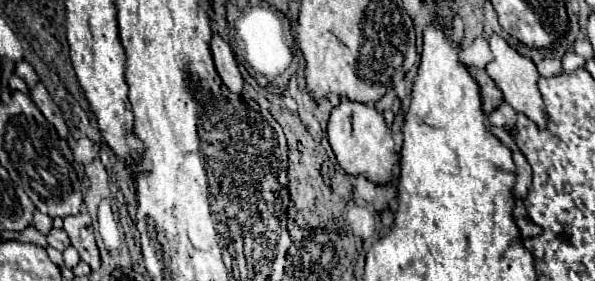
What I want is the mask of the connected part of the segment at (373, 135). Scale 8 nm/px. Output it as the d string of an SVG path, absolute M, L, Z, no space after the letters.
M341 98L339 106L333 108L329 126L327 126L327 138L335 152L335 158L339 166L353 176L365 176L373 184L385 184L393 178L393 166L397 162L395 144L391 130L385 124L385 118L369 104Z

